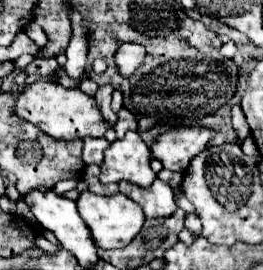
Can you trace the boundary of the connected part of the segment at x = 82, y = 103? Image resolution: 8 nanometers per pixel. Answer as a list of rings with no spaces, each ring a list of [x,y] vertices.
[[[36,81],[28,85],[16,101],[16,115],[38,125],[46,135],[54,139],[84,139],[84,137],[104,137],[112,125],[102,117],[98,105],[94,103],[94,97],[82,93],[78,87],[66,89],[60,83],[52,81]]]

